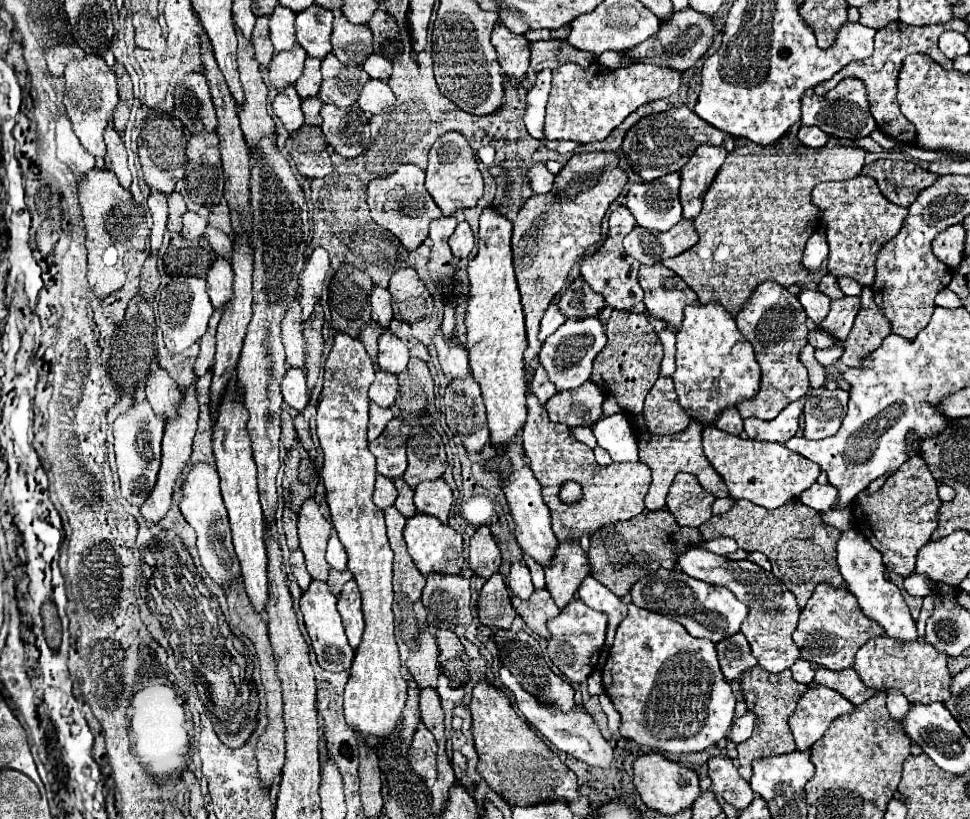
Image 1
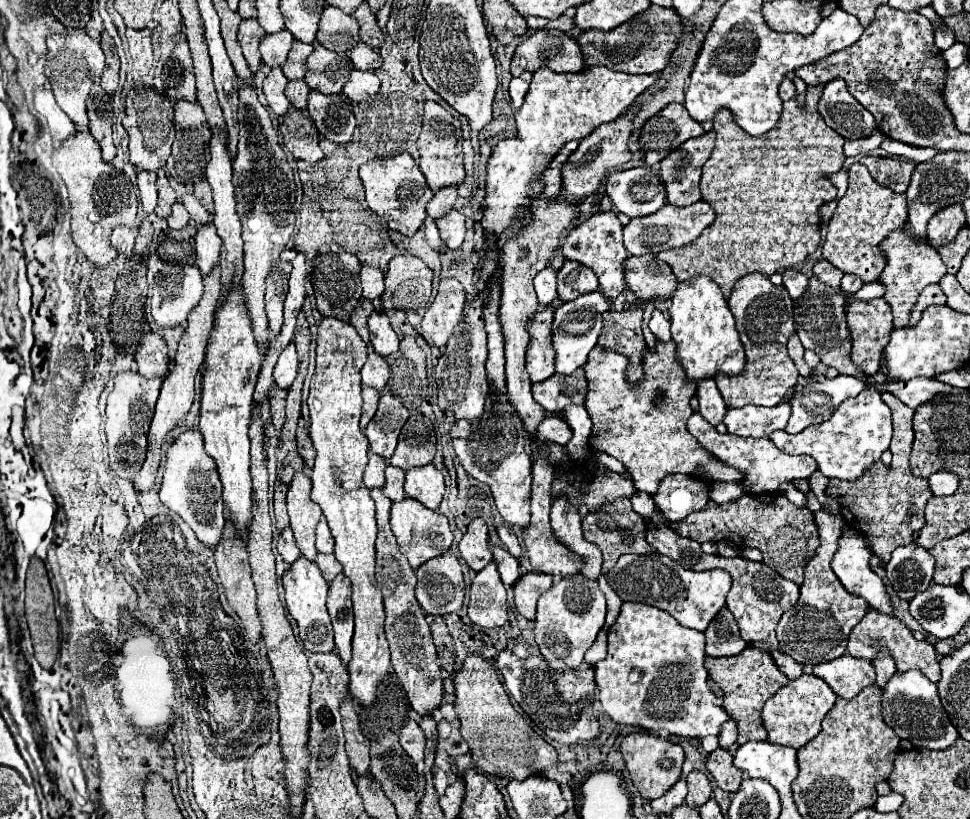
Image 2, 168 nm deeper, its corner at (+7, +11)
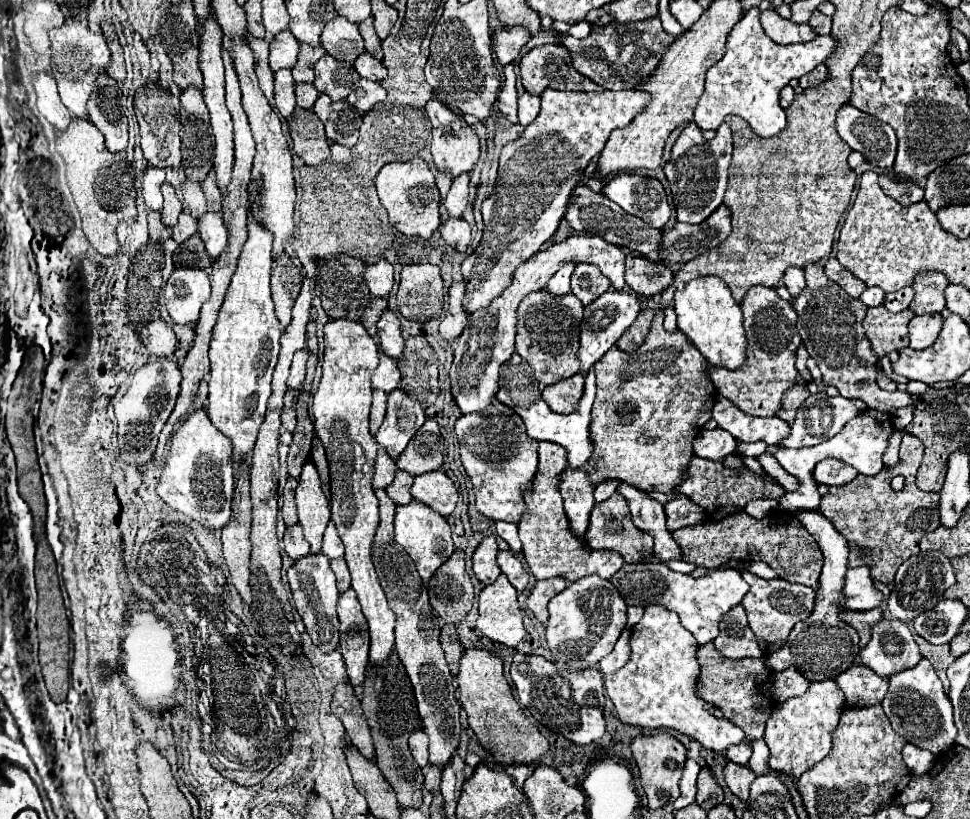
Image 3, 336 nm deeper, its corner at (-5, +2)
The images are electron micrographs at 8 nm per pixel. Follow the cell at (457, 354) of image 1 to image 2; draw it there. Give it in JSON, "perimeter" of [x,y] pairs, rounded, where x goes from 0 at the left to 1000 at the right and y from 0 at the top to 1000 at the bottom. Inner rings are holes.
{"perimeter":[[[470,339],[454,342],[452,359],[435,391],[435,403],[445,413],[447,422],[456,425],[460,420],[462,410],[470,400],[470,393],[474,393],[478,371],[480,357],[476,347]]]}

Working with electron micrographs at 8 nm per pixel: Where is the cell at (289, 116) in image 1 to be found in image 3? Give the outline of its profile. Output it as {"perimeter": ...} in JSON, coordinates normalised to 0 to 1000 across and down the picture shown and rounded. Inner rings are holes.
{"perimeter":[[[289,84],[282,92],[282,128],[293,145],[299,145],[305,133],[303,96],[301,96],[299,84]]]}

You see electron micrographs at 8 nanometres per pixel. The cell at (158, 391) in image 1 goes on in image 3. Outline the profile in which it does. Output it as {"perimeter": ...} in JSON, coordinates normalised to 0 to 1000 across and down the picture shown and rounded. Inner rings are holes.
{"perimeter":[[[169,389],[155,392],[153,397],[146,399],[144,409],[146,409],[146,419],[148,419],[155,436],[159,436],[159,438],[179,436],[181,411],[179,411],[179,404],[175,402],[175,397],[171,397]]]}

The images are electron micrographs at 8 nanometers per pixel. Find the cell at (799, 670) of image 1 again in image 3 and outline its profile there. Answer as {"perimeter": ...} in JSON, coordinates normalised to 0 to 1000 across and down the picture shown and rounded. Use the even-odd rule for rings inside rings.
{"perimeter":[[[816,814],[804,819],[804,822],[798,822],[796,824],[796,832],[798,832],[798,853],[802,858],[810,856],[812,851],[821,851],[821,849],[827,849],[831,846],[833,841],[833,832]]]}

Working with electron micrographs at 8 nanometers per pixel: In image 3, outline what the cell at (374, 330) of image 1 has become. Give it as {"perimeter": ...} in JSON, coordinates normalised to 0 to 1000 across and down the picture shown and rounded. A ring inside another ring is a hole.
{"perimeter":[[[386,365],[386,368],[377,375],[377,380],[375,380],[371,394],[377,399],[377,404],[381,407],[381,411],[388,411],[388,394],[390,394],[390,389],[394,387],[394,382],[398,380],[398,375],[400,375],[398,365]]]}

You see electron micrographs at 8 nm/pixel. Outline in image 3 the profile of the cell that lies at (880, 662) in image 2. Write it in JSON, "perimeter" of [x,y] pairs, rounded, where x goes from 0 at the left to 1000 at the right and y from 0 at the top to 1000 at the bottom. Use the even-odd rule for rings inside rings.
{"perimeter":[[[909,756],[899,766],[899,783],[887,795],[889,812],[895,812],[907,827],[915,829],[918,822],[940,817],[951,805],[942,778],[926,756]]]}

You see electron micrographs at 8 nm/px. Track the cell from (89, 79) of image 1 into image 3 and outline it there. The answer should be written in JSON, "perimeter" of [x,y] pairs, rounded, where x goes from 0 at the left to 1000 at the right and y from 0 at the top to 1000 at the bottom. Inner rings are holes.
{"perimeter":[[[70,26],[62,35],[52,38],[54,50],[54,87],[56,96],[60,101],[60,114],[64,126],[72,133],[74,140],[82,145],[91,145],[91,118],[95,116],[95,109],[99,104],[99,94],[109,87],[113,79],[113,60],[107,50],[107,43],[103,38],[93,38],[82,26]]]}

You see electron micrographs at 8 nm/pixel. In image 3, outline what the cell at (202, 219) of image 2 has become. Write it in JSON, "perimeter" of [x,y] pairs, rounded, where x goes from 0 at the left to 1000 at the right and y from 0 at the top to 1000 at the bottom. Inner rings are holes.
{"perimeter":[[[192,221],[192,223],[188,226],[188,233],[190,233],[190,248],[194,250],[198,265],[200,265],[200,267],[206,267],[206,265],[214,258],[210,236],[208,236],[208,231],[206,231],[206,223]]]}

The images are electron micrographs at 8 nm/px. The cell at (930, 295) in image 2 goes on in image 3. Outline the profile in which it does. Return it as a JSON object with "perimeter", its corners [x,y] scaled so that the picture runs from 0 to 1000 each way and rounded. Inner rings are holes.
{"perimeter":[[[963,382],[963,385],[948,385],[942,387],[936,397],[938,402],[938,424],[940,426],[955,426],[959,424],[973,394],[973,385],[971,382]]]}

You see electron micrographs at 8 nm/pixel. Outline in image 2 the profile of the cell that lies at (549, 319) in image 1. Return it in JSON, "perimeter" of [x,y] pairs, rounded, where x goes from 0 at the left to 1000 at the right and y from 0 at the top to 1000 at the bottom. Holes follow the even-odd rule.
{"perimeter":[[[563,325],[561,330],[557,330],[551,339],[551,349],[553,349],[553,359],[555,359],[555,369],[557,371],[567,371],[575,359],[573,359],[573,335],[575,330],[571,330],[569,325]]]}

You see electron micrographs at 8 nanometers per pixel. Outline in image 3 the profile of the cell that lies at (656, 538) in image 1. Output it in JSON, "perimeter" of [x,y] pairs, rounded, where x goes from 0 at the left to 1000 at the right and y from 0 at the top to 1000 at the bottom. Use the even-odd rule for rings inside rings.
{"perimeter":[[[633,602],[629,609],[612,617],[610,629],[608,629],[608,643],[602,658],[610,670],[629,670],[635,675],[639,673],[645,687],[656,687],[656,685],[670,680],[672,668],[674,668],[672,656],[654,641],[652,626],[647,626],[647,612],[643,612],[639,602]]]}

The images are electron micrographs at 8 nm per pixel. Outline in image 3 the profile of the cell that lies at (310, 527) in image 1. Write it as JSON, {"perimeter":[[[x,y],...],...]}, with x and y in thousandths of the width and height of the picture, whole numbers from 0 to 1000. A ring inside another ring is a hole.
{"perimeter":[[[320,563],[313,568],[309,590],[305,595],[305,614],[313,656],[320,663],[320,675],[326,678],[332,670],[332,653],[340,636],[340,617],[332,602],[326,570]]]}

